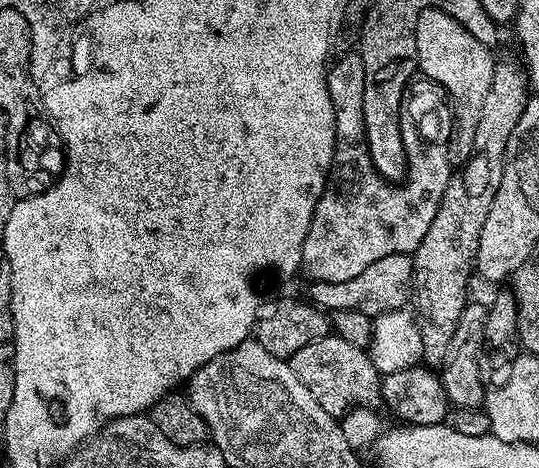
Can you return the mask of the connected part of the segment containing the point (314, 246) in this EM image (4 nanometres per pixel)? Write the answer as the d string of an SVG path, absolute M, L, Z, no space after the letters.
M352 53L342 56L335 63L336 60L328 67L328 88L336 118L336 157L332 160L328 183L324 186L322 197L314 209L314 217L310 221L310 233L306 233L306 241L302 245L300 262L303 274L308 274L309 280L331 283L350 281L350 277L358 277L358 273L364 272L369 265L374 265L374 261L382 261L382 257L415 253L418 245L422 245L426 231L430 229L430 221L434 221L434 213L438 213L438 205L454 174L448 152L448 142L452 139L454 126L454 108L442 84L420 77L404 93L400 110L400 128L404 134L408 173L403 182L397 185L381 177L374 169L368 152L362 113L364 92L362 57L358 53Z

